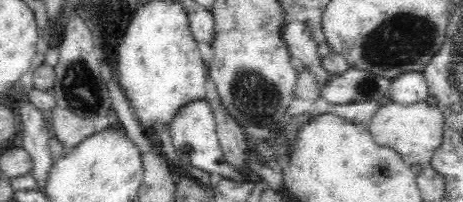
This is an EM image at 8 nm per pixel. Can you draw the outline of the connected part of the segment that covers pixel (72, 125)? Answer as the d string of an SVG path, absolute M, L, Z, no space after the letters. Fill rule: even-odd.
M55 106L46 113L49 128L55 131L55 138L66 147L77 146L83 138L95 132L95 125L67 109Z

